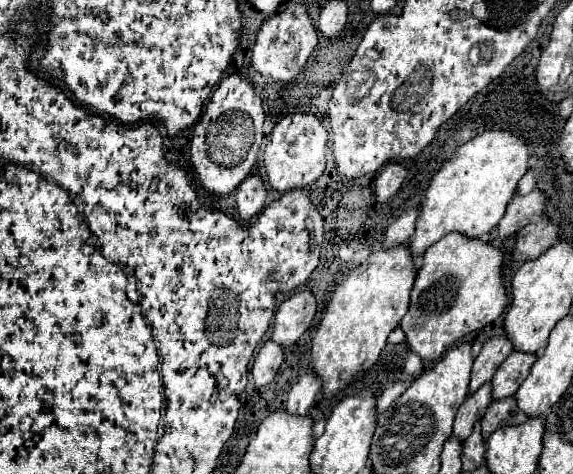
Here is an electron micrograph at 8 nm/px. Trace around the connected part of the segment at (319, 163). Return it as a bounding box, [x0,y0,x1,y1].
[265,113,329,193]

